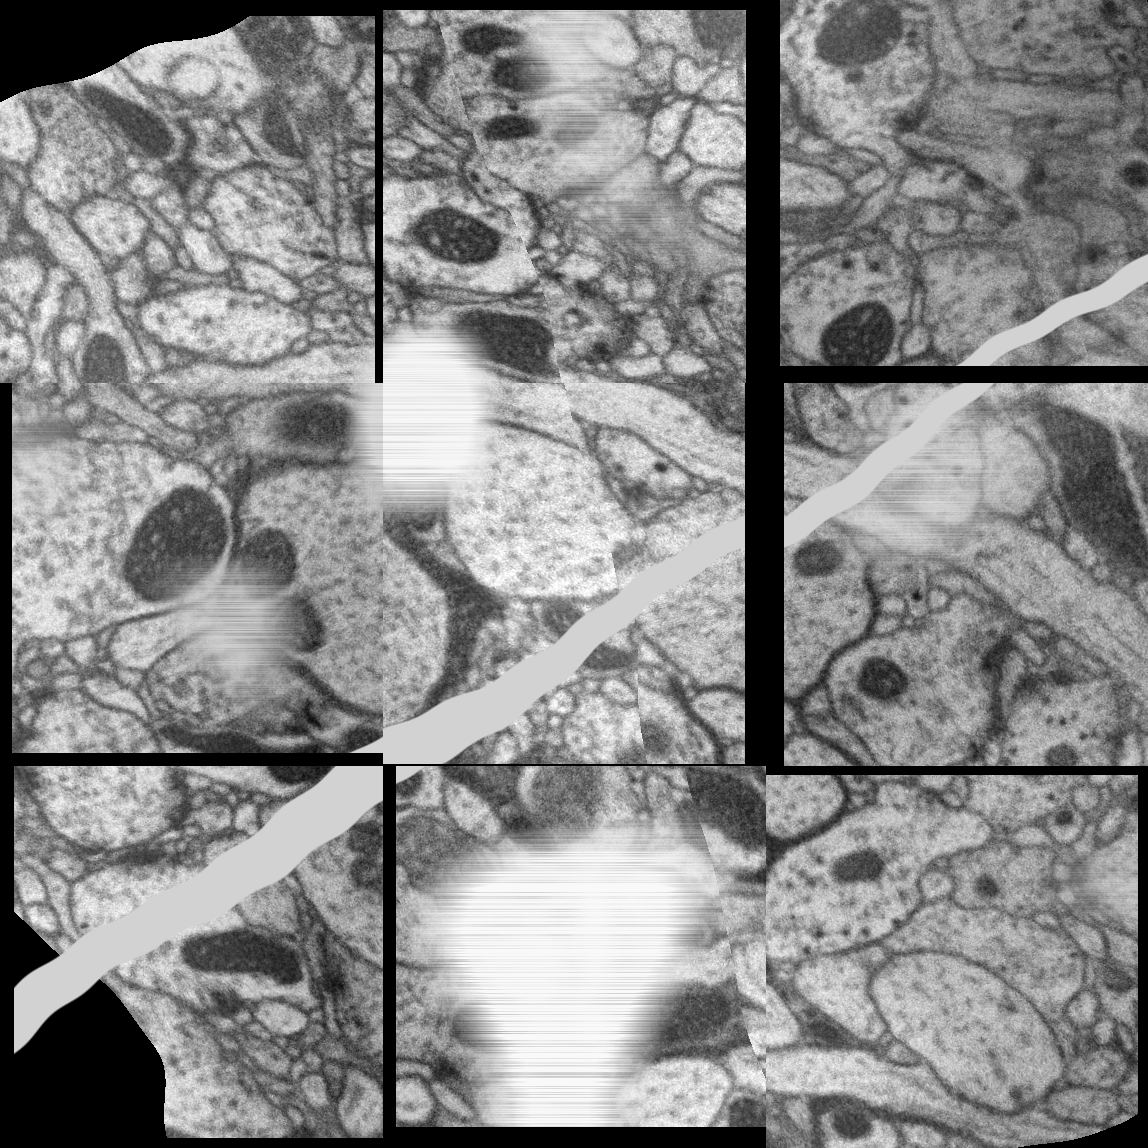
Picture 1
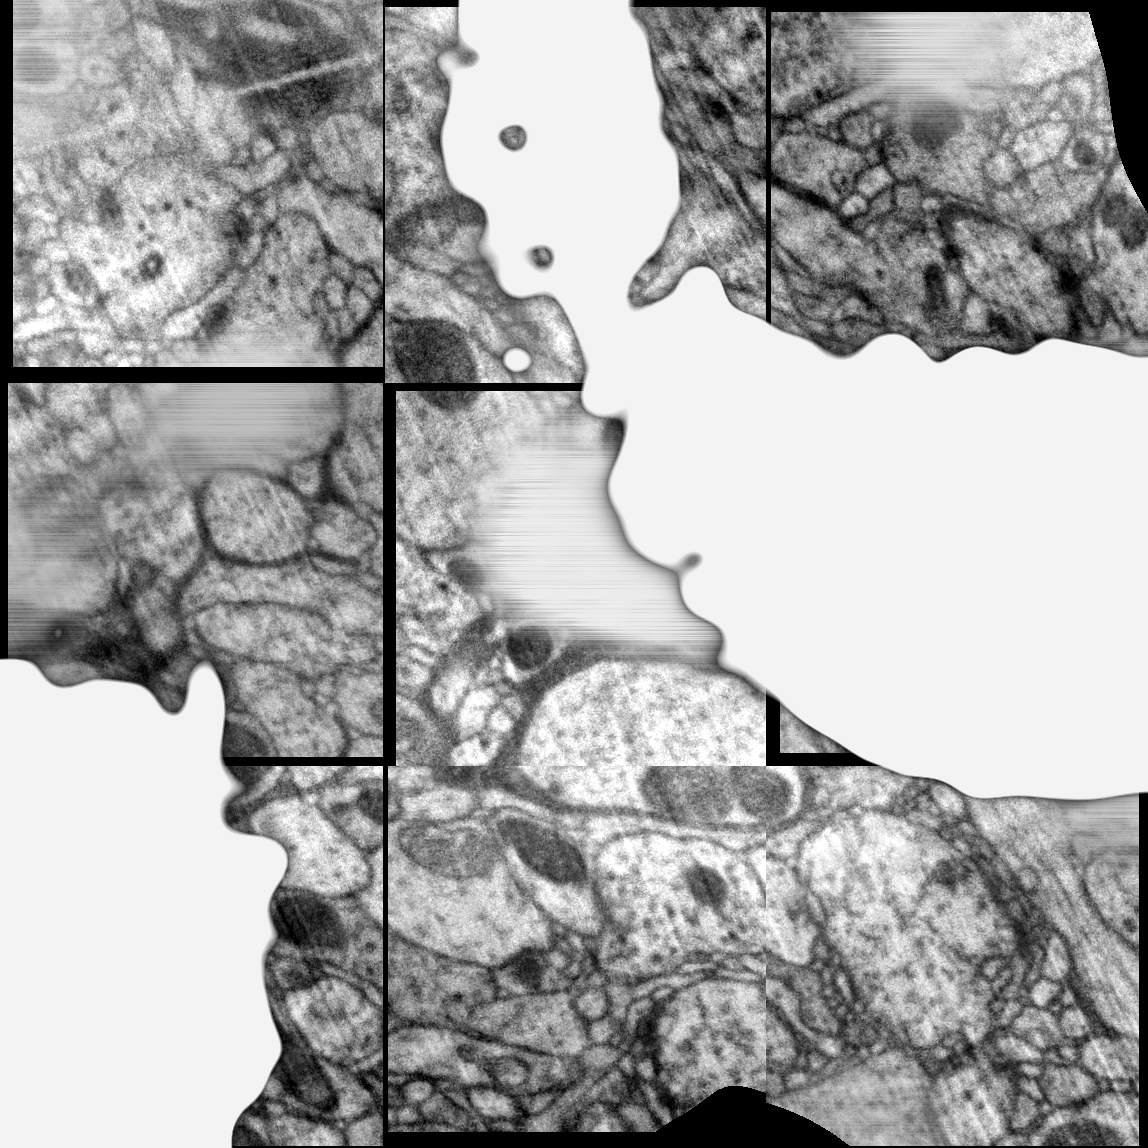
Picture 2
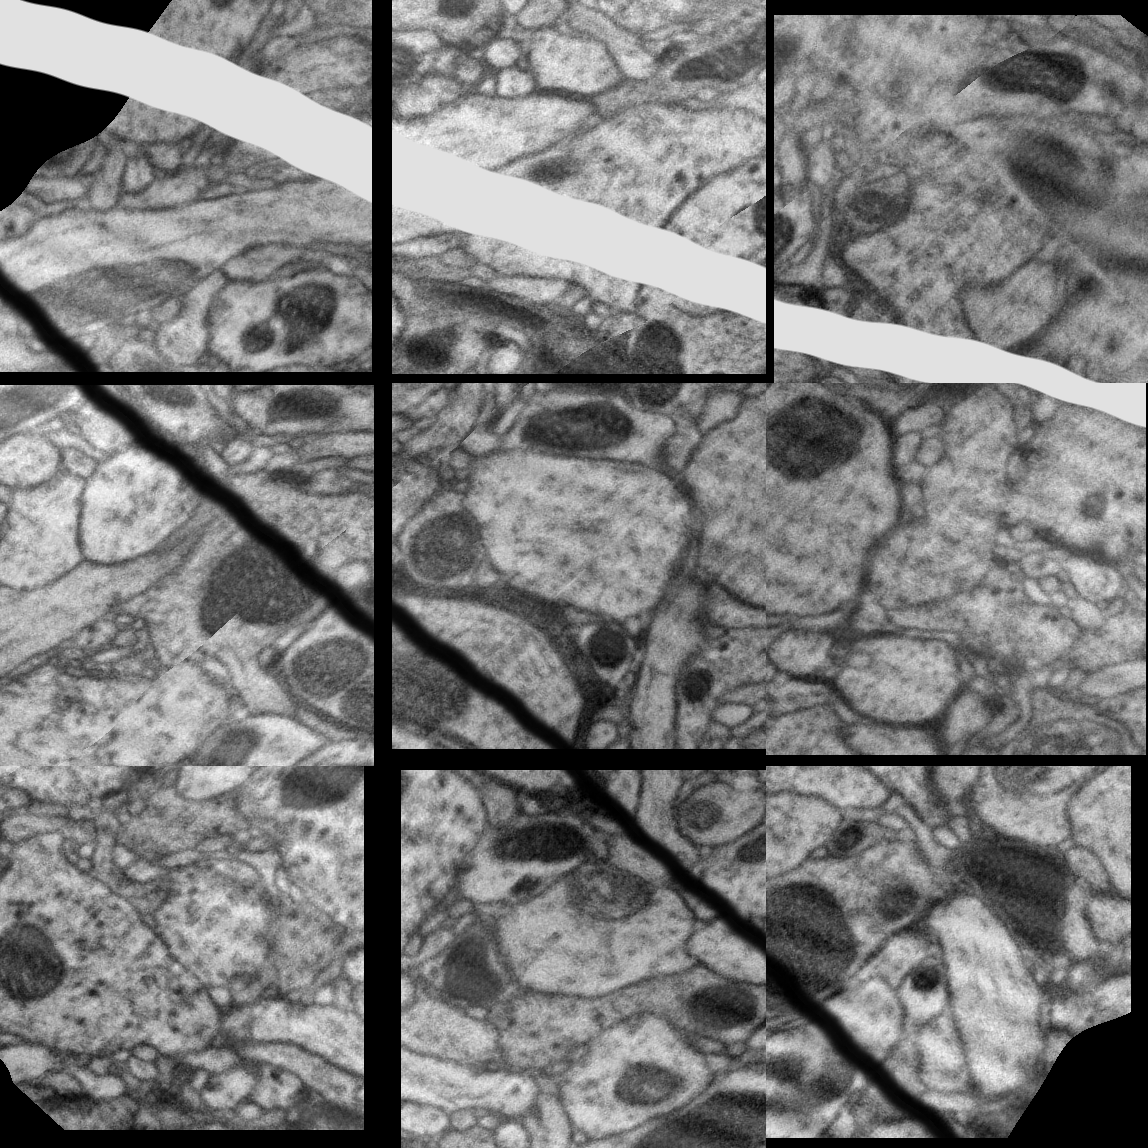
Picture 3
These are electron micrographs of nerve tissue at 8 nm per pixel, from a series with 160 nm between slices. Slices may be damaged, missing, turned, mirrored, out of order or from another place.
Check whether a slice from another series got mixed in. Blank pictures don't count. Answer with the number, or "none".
none

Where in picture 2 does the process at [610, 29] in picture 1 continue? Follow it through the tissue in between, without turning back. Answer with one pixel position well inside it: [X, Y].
[1000, 170]

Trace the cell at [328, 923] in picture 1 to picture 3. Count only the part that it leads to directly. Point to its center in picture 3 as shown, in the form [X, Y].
[596, 931]

